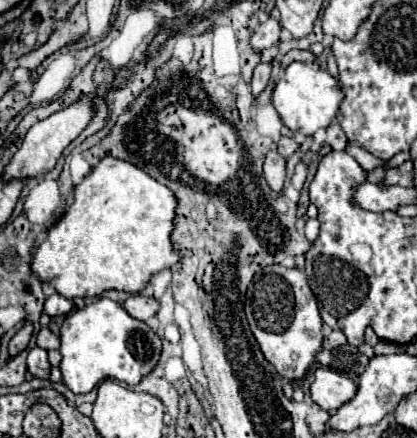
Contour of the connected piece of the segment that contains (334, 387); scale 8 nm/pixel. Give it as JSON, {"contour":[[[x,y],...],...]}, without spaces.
{"contour":[[[318,368],[314,372],[314,382],[310,384],[310,398],[322,410],[330,412],[352,400],[356,384],[352,378],[334,372],[332,368]]]}

